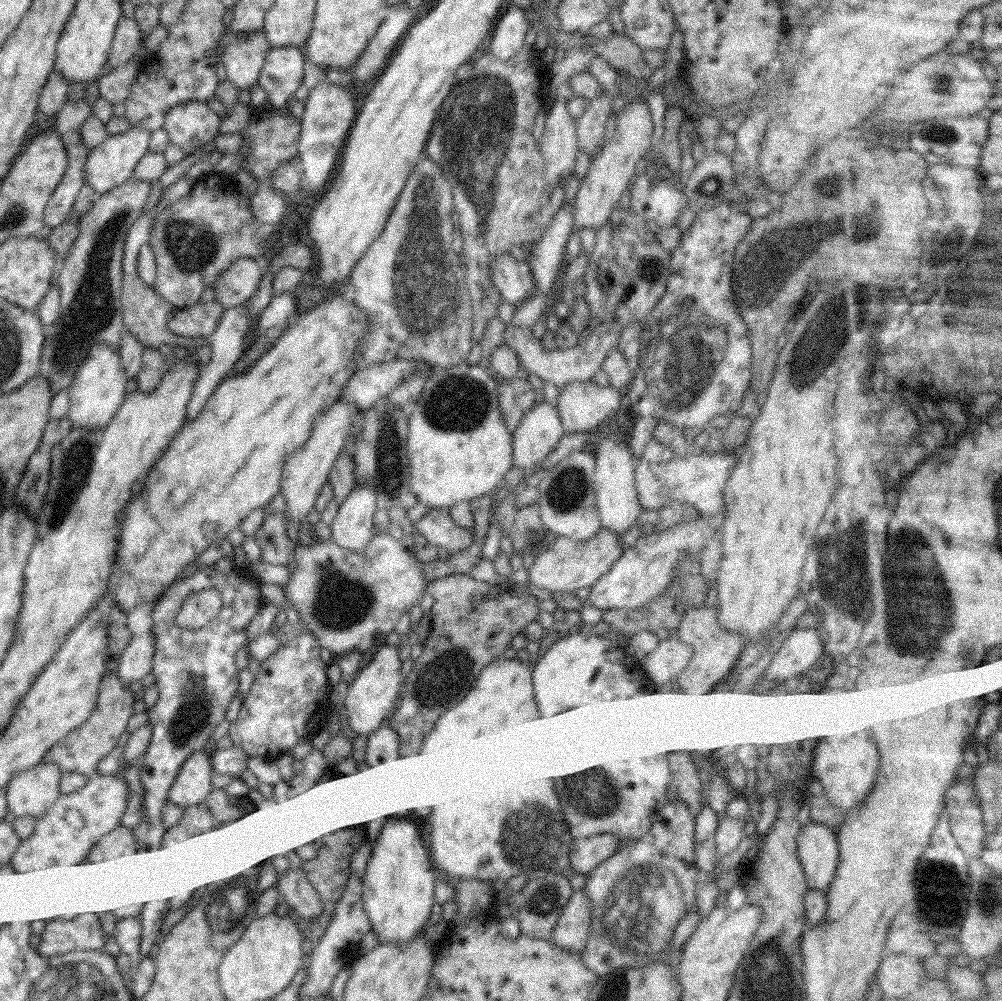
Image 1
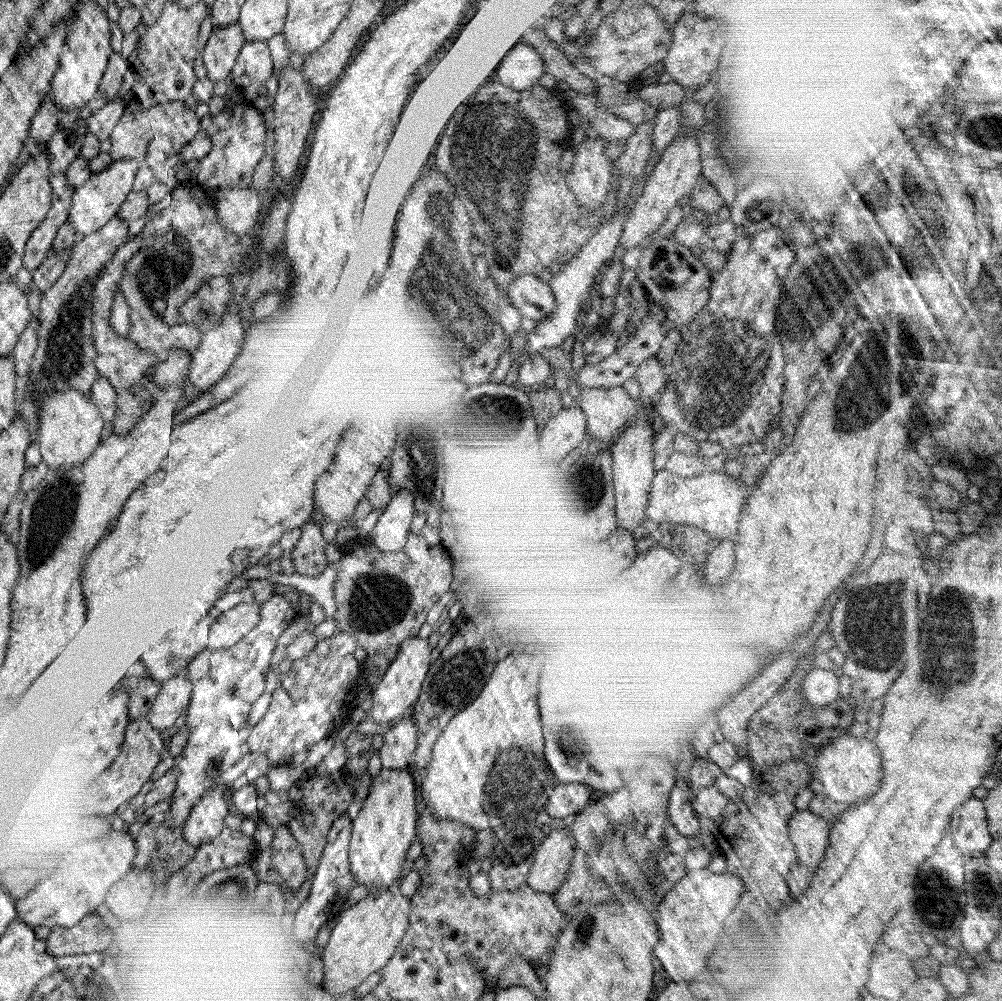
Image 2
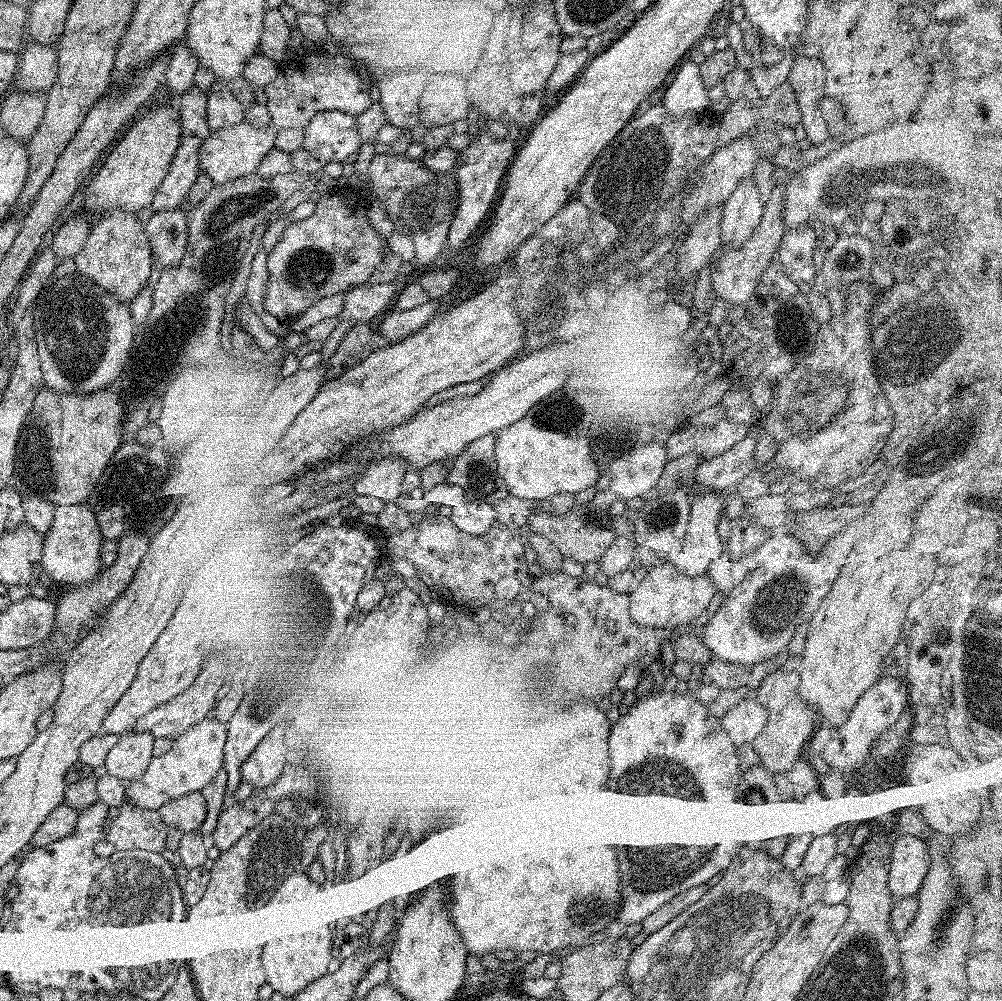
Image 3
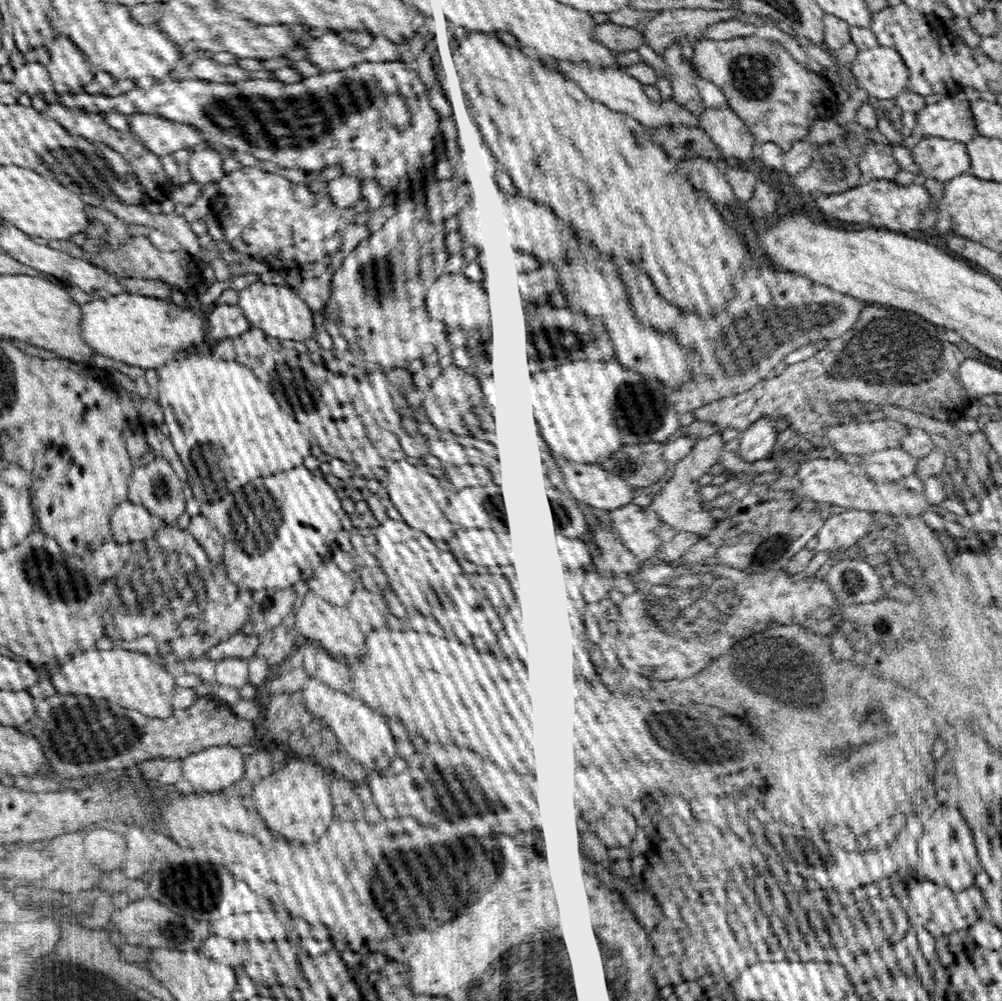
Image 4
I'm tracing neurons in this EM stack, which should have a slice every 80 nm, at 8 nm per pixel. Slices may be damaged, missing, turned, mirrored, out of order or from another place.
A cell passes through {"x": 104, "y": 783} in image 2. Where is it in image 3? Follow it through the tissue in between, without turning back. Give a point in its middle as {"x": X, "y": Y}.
{"x": 172, "y": 719}

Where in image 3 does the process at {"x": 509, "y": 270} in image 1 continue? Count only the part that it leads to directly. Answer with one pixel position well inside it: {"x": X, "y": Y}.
{"x": 671, "y": 320}

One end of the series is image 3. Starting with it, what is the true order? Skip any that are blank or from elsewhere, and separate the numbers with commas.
3, 4, 1, 2

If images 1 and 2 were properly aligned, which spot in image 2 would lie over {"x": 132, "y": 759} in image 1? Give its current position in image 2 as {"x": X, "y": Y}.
{"x": 152, "y": 807}

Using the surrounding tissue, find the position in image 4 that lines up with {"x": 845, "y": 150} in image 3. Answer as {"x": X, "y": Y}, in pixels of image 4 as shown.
{"x": 954, "y": 563}

